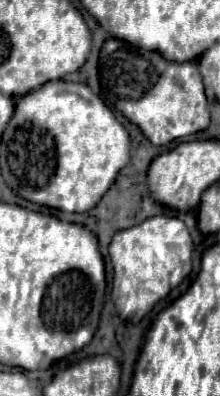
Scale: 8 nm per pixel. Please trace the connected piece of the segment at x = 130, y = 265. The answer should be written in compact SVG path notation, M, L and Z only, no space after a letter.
M156 215L140 225L118 231L110 243L110 259L114 267L112 299L116 311L126 321L140 321L160 299L192 271L192 239L184 221L176 217Z

